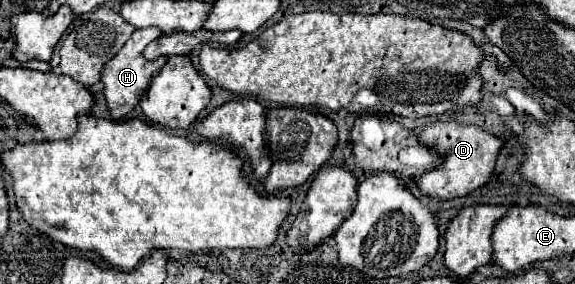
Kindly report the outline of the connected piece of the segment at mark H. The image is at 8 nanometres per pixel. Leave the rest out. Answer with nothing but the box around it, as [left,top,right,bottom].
[101,27,165,121]

